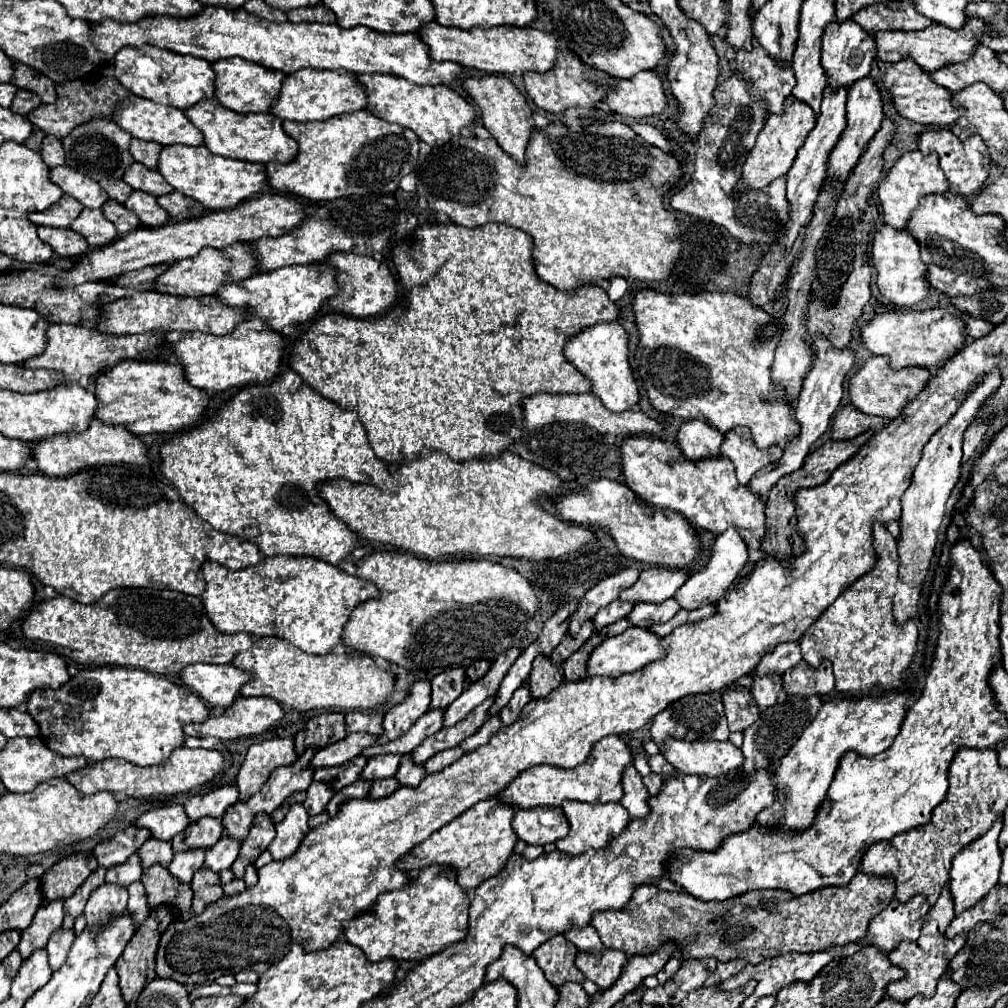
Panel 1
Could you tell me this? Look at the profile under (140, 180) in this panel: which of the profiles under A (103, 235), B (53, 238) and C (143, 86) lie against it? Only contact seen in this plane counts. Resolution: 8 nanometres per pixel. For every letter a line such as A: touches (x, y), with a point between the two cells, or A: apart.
A: apart
B: apart
C: apart

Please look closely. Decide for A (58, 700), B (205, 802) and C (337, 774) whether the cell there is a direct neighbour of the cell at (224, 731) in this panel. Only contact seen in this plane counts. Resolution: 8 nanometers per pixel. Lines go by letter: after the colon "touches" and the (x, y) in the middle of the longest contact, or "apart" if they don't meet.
A: touches (202, 721)
B: apart
C: apart

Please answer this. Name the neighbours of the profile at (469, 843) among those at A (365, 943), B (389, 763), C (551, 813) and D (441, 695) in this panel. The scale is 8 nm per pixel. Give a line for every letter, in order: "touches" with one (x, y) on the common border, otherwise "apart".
A: touches (449, 867)
B: apart
C: touches (512, 826)
D: apart

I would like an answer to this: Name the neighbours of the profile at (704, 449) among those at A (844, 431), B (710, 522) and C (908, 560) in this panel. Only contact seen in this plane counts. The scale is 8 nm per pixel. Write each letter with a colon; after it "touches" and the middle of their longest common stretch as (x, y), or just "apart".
A: apart
B: touches (694, 460)
C: apart

